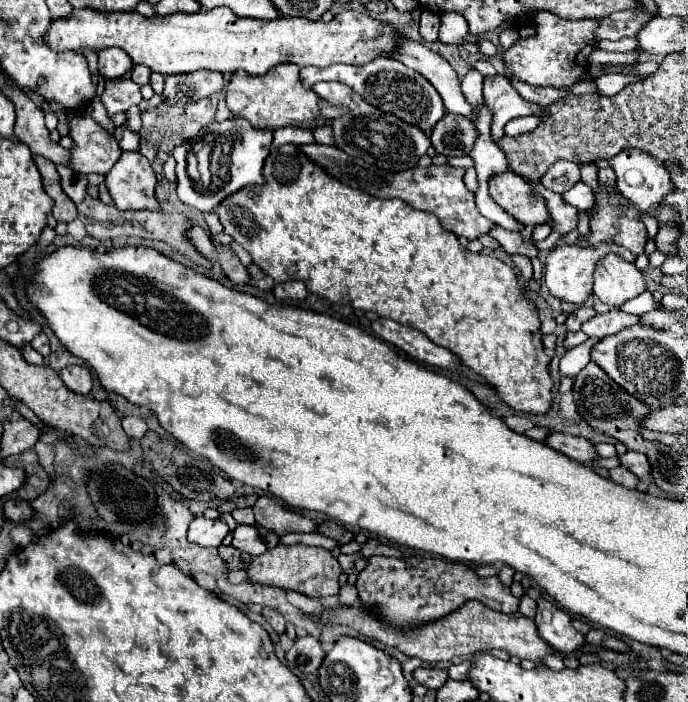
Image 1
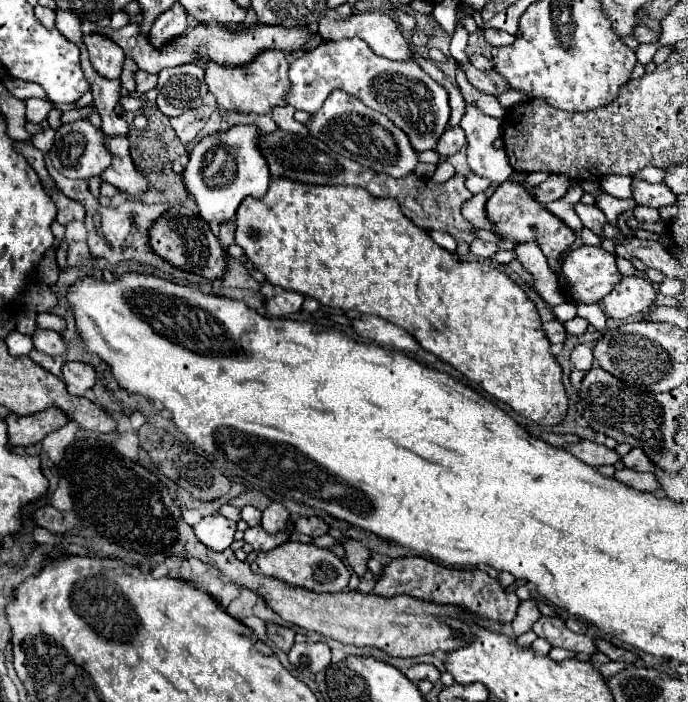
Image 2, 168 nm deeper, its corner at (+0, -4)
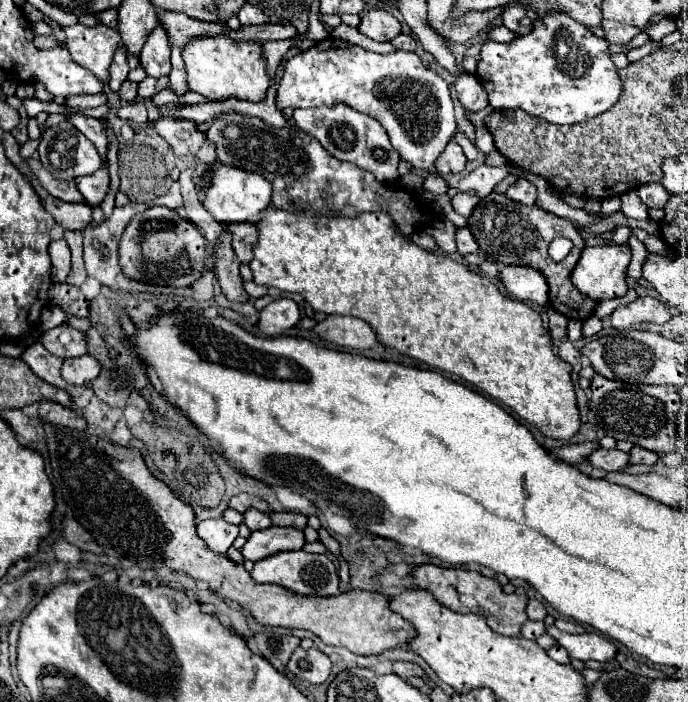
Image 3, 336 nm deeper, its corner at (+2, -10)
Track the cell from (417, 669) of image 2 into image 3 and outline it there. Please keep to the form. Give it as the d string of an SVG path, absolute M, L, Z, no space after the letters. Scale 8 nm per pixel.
M394 662L394 674L398 674L404 680L408 680L412 676L424 678L424 670L418 664L412 664L412 662Z

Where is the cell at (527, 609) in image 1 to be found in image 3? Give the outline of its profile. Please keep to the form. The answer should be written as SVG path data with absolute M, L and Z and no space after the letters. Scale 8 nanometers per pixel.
M530 600L528 606L526 606L526 614L528 614L528 620L544 620L544 616L548 614L544 604L538 602L538 600Z

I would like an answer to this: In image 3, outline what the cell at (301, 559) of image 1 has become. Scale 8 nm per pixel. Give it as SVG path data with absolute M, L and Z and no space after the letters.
M292 550L292 552L278 552L272 554L260 562L254 564L252 568L252 578L260 584L266 582L274 582L280 584L296 594L304 594L304 596L336 596L340 578L338 578L338 570L332 562L332 558L328 554L310 554L304 550Z

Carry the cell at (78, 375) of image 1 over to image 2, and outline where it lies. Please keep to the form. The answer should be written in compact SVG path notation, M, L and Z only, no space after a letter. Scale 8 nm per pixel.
M64 362L62 378L70 394L84 396L84 392L94 386L96 372L90 364L84 364L84 362Z

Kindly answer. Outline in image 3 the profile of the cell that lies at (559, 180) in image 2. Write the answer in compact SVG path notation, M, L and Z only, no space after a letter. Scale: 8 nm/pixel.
M518 180L514 186L508 188L506 196L524 206L534 206L538 200L538 188L530 180Z

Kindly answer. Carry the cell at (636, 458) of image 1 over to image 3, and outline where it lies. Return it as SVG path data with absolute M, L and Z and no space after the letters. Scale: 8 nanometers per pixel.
M632 448L630 450L630 462L632 464L648 464L648 466L654 466L658 460L658 456L654 452L648 452L644 448Z

